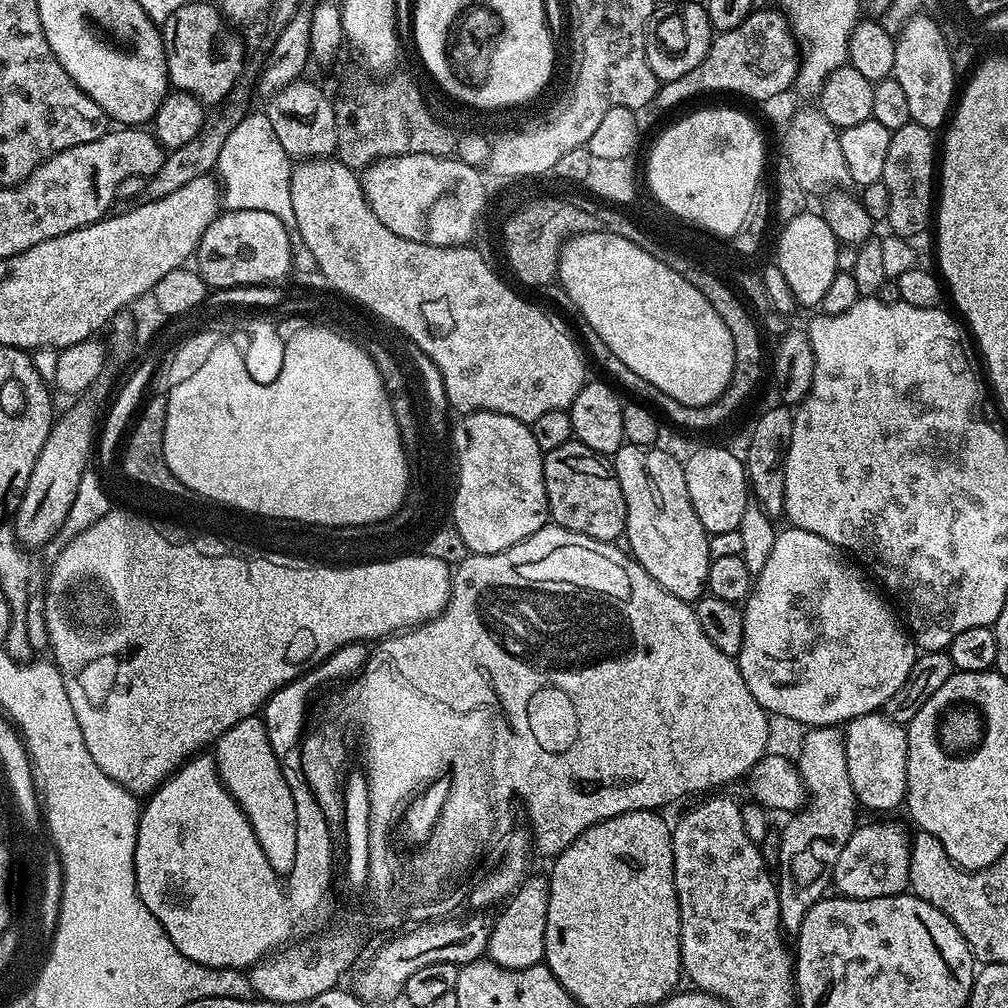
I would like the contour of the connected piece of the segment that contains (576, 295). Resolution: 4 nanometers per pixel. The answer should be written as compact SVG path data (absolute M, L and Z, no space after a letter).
M607 230L573 236L572 239L564 241L564 246L560 250L558 284L564 287L564 292L572 299L573 306L580 311L581 318L585 320L583 323L592 328L594 334L598 334L598 338L602 338L602 342L606 342L609 351L623 367L627 368L629 372L638 374L638 378L642 378L646 384L662 390L662 394L674 398L687 408L707 408L717 403L720 397L727 393L736 369L736 355L734 354L734 338L730 334L730 330L726 330L726 322L722 322L718 310L714 310L714 306L706 298L706 294L702 294L702 290L695 288L685 276L678 274L670 266L666 266L665 262L647 252L642 246L626 239L625 236L619 236L618 233Z

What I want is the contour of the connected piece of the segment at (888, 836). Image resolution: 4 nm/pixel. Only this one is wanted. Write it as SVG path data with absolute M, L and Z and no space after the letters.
M861 823L853 832L850 842L842 846L838 862L830 873L836 883L835 891L855 900L899 896L908 888L910 874L910 840L896 824Z

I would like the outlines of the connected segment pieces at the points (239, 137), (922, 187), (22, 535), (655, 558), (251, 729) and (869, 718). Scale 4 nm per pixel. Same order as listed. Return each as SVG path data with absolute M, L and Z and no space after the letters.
M247 113L224 141L216 172L222 187L222 204L227 211L264 210L274 216L291 211L289 178L292 160L275 137L267 113Z
M910 123L902 126L890 138L890 150L886 150L886 166L884 167L884 185L890 190L890 214L887 227L892 227L893 237L912 238L919 232L929 231L934 220L934 181L938 176L938 140L934 137L933 129Z
M68 412L64 417L57 419L53 423L50 434L42 446L42 454L38 454L38 462L34 462L34 470L30 474L28 489L18 501L18 507L15 509L16 520L14 527L16 537L25 549L40 548L43 544L48 544L63 529L70 506L76 497L76 491L80 485L81 476L85 475L88 464L88 455L94 452L94 432L92 436L92 416L88 412Z
M627 442L614 453L614 471L622 486L622 494L628 511L626 533L630 540L631 555L667 592L672 592L689 602L695 601L705 591L708 582L708 537L694 506L686 494L684 466L655 446L643 448Z
M261 717L244 718L235 721L231 727L221 735L215 743L214 759L216 761L217 772L220 776L221 784L233 796L237 803L242 801L242 792L262 792L262 800L274 800L274 816L276 816L276 856L286 858L297 854L297 823L298 809L291 783L286 780L283 765L279 764L279 755L273 750L272 743L269 741L268 731Z
M871 712L849 720L843 729L846 770L857 801L876 812L888 812L905 803L908 795L908 734L905 725L887 714Z

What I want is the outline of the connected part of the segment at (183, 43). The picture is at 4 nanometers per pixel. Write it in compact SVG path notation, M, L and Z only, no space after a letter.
M193 2L190 6L182 6L170 14L170 18L163 21L162 35L164 37L164 53L168 67L168 82L175 91L189 92L196 100L205 106L219 105L231 94L232 87L244 70L246 48L234 37L228 36L226 21L217 5Z

